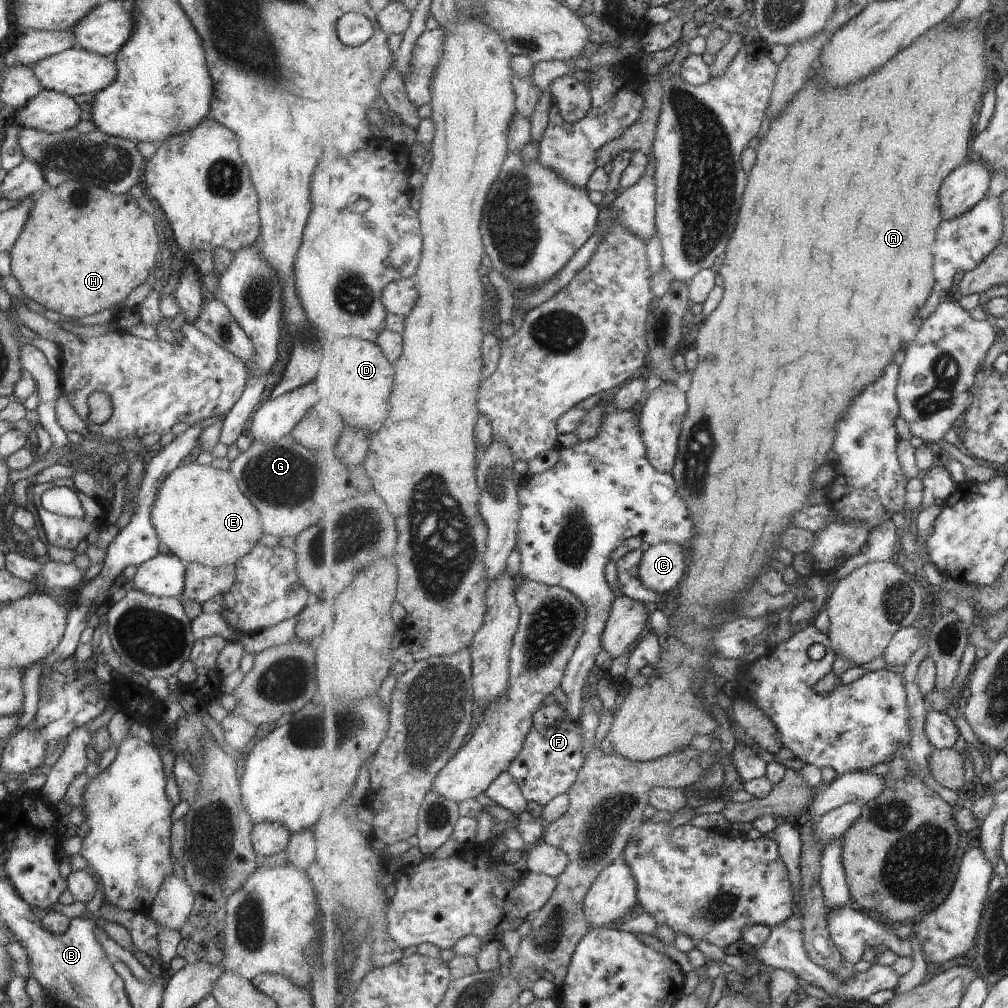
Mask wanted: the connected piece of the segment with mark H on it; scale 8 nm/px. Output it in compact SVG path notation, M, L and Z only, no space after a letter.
M68 180L56 187L49 188L46 186L43 188L38 195L34 197L32 209L28 214L21 232L19 232L20 235L15 239L13 246L8 250L9 259L11 260L11 275L19 283L19 287L21 287L23 291L26 301L33 300L46 310L59 313L64 320L82 318L83 316L95 314L95 312L111 309L123 304L129 292L146 281L148 276L153 272L157 256L159 256L160 252L160 240L158 239L158 233L156 231L157 219L139 209L135 202L136 198L132 197L129 192L123 194L112 193L104 188L78 180Z

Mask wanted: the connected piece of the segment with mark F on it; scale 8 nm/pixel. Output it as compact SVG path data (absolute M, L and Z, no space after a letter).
M551 700L542 706L533 716L534 728L523 744L523 751L509 768L511 776L519 784L519 789L528 802L535 802L544 808L557 796L568 794L578 780L579 772L586 763L583 752L583 736L581 724L576 721L571 713Z

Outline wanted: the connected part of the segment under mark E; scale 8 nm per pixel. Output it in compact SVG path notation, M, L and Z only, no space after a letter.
M196 462L179 464L171 470L161 486L157 486L157 494L153 498L149 510L149 522L155 530L159 543L164 544L171 554L187 563L198 563L209 568L235 565L235 562L245 556L261 536L259 514L245 496L239 491L235 478L228 471L218 470L211 465L199 465Z

